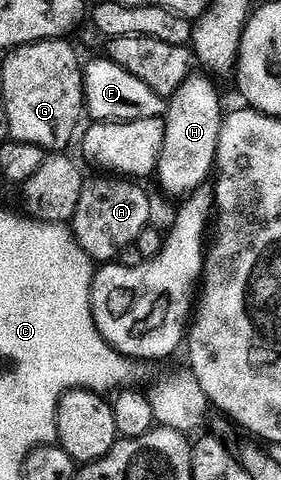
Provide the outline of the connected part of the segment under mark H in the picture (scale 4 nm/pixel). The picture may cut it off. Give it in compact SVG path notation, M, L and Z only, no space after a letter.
M187 77L174 97L170 98L165 114L167 130L163 154L159 156L157 178L159 177L167 192L175 197L180 196L179 198L196 192L202 186L199 184L210 175L211 168L215 165L215 152L221 146L225 108L219 102L219 93L210 81L212 78L207 77Z

